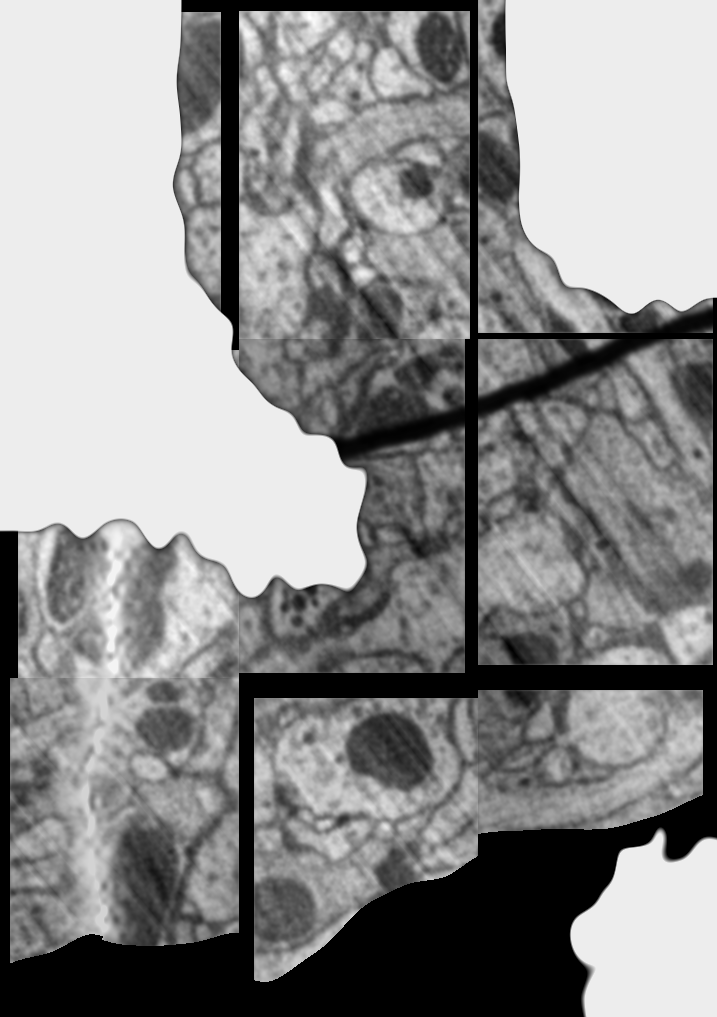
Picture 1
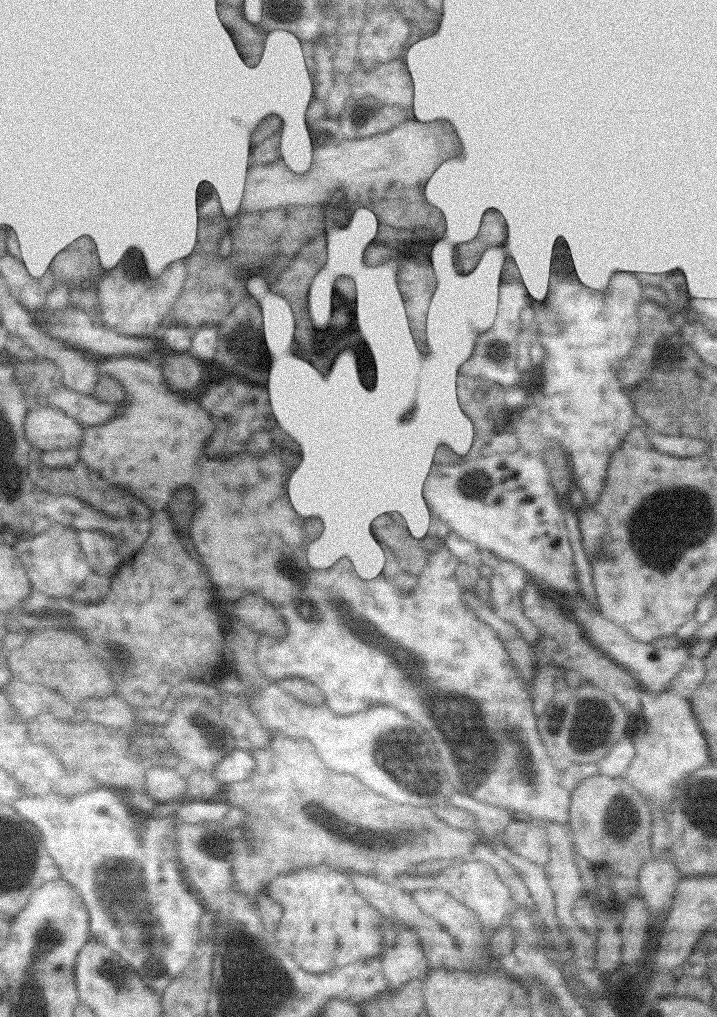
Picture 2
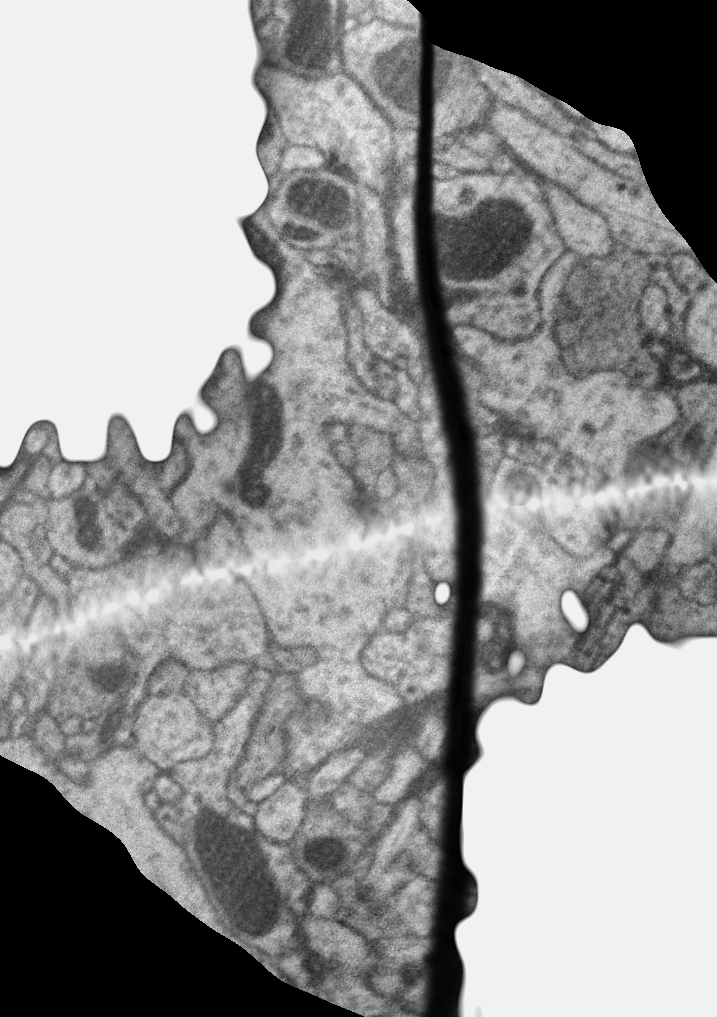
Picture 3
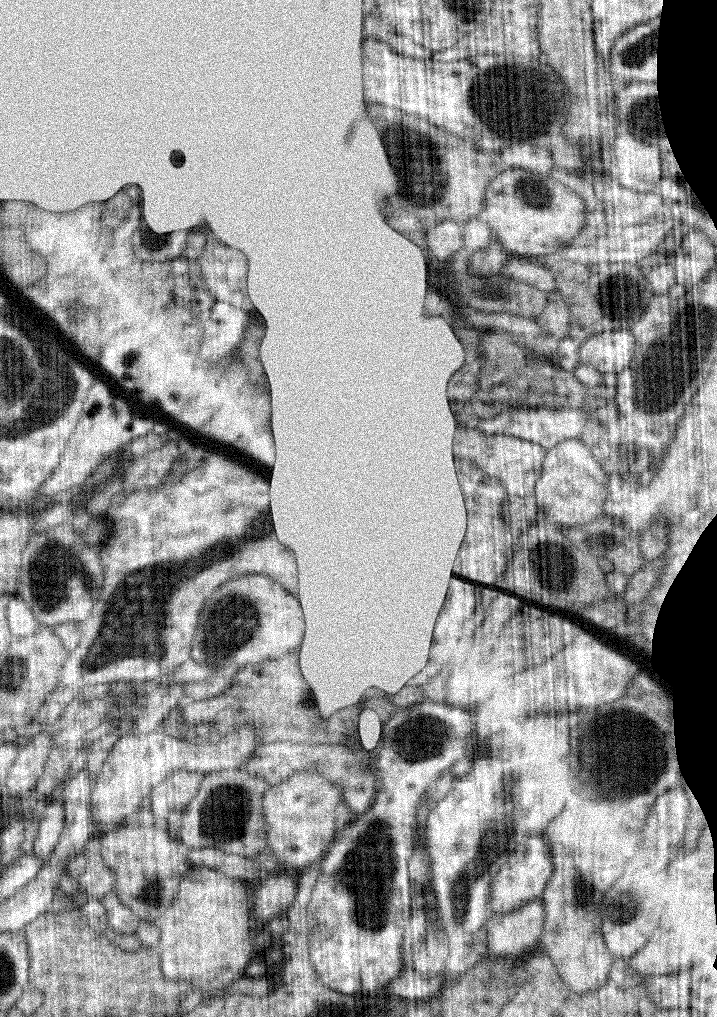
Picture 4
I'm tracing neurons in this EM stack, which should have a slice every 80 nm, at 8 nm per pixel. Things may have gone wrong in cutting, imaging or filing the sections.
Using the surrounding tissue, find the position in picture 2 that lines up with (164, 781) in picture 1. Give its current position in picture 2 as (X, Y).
(636, 755)

